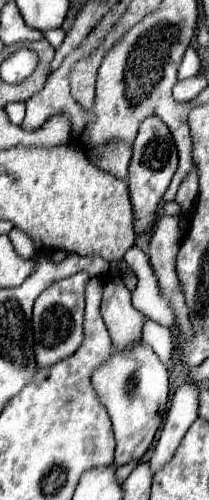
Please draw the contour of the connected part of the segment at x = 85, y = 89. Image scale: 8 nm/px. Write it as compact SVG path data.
M101 44L95 52L91 52L87 58L79 60L71 68L71 94L82 108L87 111L92 108L94 103L97 68L99 68L99 64L103 60L103 54L105 54L105 48Z

